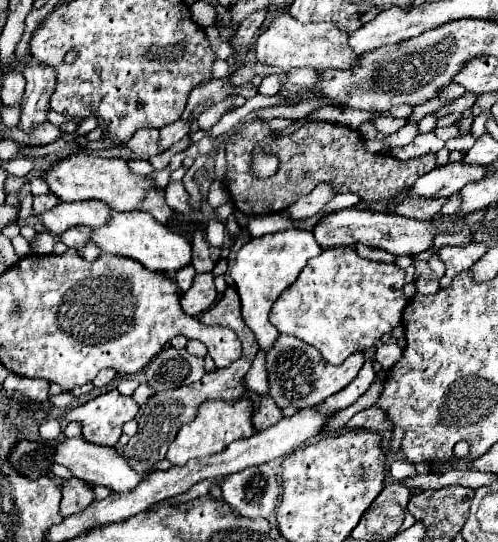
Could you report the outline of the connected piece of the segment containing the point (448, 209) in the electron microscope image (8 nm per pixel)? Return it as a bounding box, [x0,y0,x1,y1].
[438,193,461,218]

